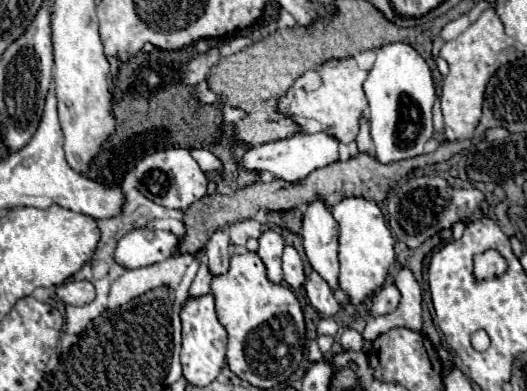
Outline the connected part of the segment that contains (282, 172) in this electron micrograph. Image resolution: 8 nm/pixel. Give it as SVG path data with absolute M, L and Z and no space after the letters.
M316 133L316 135L294 135L288 139L250 147L242 157L242 167L246 171L258 171L258 173L268 171L274 175L274 179L296 183L306 179L312 171L332 165L334 161L338 161L338 141L326 133Z

